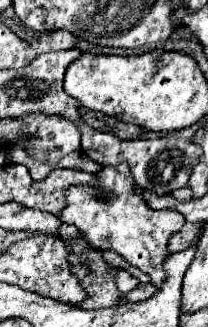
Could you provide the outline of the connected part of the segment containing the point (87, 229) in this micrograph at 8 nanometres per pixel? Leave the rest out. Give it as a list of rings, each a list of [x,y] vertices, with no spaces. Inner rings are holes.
[[[120,163],[118,167],[102,167],[102,171],[96,175],[100,183],[98,191],[102,193],[102,197],[96,197],[96,187],[70,187],[66,191],[68,205],[64,207],[60,219],[76,225],[94,249],[114,251],[130,265],[142,269],[150,277],[150,283],[158,289],[166,279],[166,271],[162,269],[162,265],[170,255],[170,235],[182,229],[186,219],[182,219],[182,215],[172,209],[152,211],[136,193],[134,179],[126,163]]]

